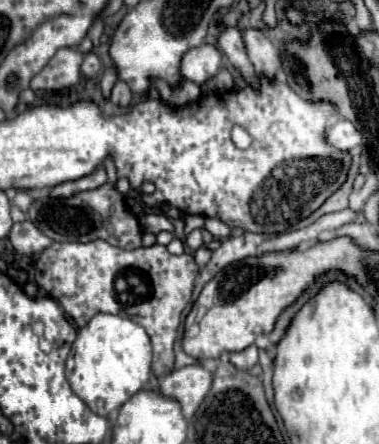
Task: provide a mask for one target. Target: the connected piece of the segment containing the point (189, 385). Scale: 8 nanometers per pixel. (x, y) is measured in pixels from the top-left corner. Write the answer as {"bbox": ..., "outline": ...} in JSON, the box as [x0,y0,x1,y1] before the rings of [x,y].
{"bbox":[159,365,213,419],"outline":[[[189,365],[171,371],[161,379],[159,391],[181,403],[185,419],[191,419],[213,383],[213,373],[203,365]]]}

